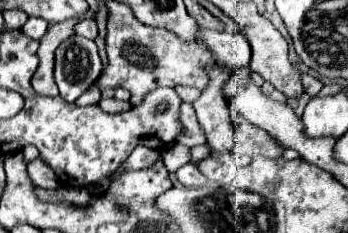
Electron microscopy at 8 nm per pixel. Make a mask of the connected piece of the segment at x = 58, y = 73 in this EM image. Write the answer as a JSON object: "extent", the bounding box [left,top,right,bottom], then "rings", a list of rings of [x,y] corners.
{"extent":[54,36,102,102],"rings":[[[70,36],[58,46],[54,78],[60,88],[60,96],[66,102],[74,102],[82,92],[86,92],[100,72],[102,60],[94,40]]]}

